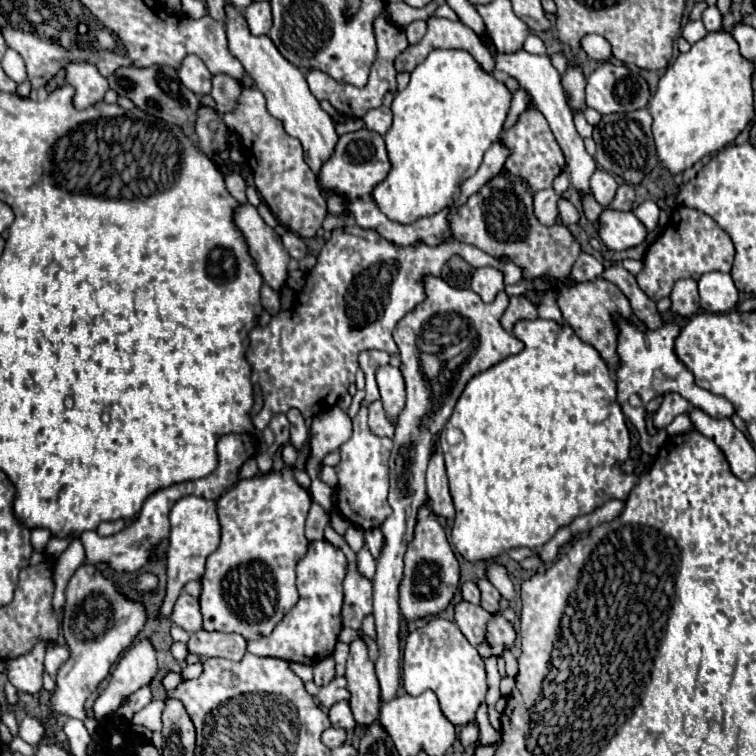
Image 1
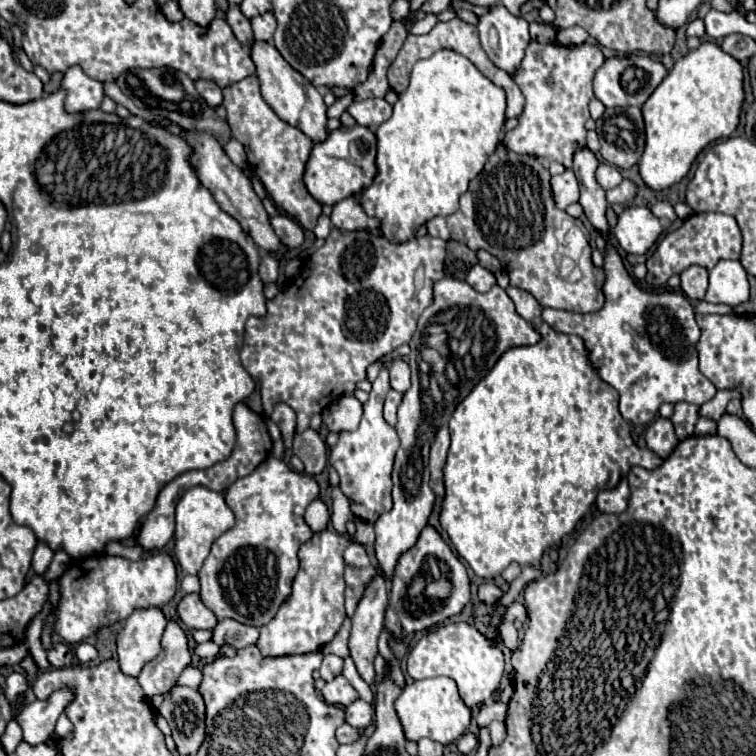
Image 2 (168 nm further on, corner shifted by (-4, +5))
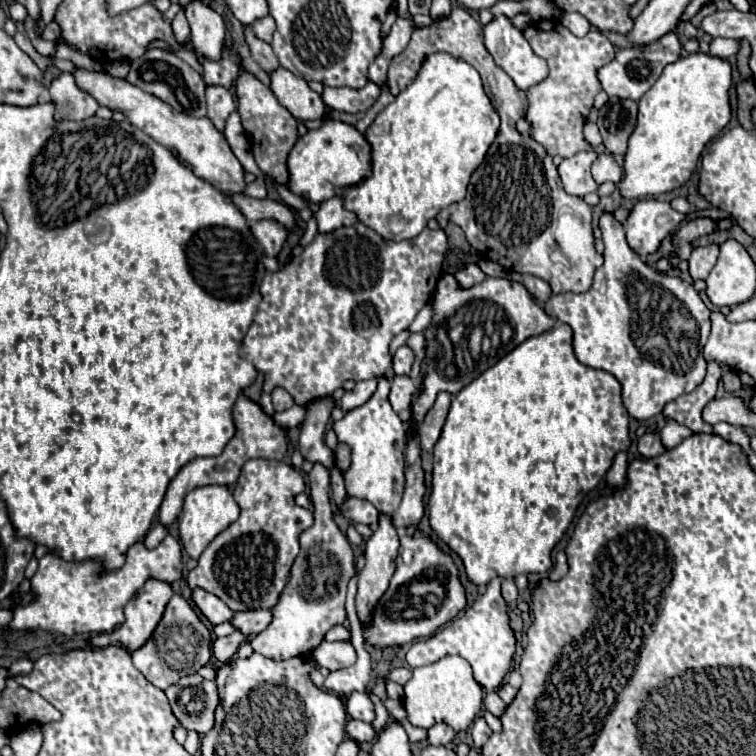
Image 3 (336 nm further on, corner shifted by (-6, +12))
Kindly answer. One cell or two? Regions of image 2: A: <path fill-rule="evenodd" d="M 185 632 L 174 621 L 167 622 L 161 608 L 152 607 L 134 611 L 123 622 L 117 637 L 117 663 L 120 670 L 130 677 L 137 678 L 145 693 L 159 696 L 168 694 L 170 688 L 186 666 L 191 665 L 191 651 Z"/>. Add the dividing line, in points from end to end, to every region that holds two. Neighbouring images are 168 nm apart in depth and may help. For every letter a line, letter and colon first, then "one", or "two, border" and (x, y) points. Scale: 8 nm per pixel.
A: two, border (167, 622), (161, 635), (160, 652), (141, 669), (137, 678)

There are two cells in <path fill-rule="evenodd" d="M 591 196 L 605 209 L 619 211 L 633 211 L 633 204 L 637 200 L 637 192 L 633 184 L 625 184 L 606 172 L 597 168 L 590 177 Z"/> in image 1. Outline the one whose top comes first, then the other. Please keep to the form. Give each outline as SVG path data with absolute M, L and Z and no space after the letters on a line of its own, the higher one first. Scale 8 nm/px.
M597 168L590 177L591 196L602 207L606 207L614 199L620 180L606 170Z
M620 182L614 199L606 205L605 209L619 211L633 211L633 204L637 200L637 192L633 184L625 184Z

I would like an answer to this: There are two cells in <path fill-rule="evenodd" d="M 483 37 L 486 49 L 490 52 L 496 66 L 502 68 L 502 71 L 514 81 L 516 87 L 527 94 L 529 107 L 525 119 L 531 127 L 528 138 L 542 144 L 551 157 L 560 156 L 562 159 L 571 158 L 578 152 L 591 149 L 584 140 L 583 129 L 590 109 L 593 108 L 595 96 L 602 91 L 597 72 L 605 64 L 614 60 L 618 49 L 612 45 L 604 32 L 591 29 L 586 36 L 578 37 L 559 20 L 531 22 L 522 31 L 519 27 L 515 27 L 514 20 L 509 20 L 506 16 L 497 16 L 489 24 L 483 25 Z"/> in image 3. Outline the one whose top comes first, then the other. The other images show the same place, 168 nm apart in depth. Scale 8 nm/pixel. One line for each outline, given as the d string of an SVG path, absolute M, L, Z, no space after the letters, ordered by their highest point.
M506 16L493 18L492 22L483 25L483 37L486 49L490 52L496 66L502 68L502 71L506 72L516 87L523 92L526 93L529 88L541 84L548 77L549 69L546 60L535 55L528 40L524 38L523 31L519 27L515 27L514 20L509 20Z
M559 20L531 22L523 30L523 34L532 50L534 50L535 55L546 60L549 69L548 77L541 84L529 88L529 91L526 92L529 107L525 119L531 127L529 128L528 138L542 144L551 157L560 156L562 159L571 158L578 152L591 149L590 145L584 140L583 129L585 121L588 119L588 114L590 114L590 109L593 108L595 96L602 91L597 72L605 64L614 60L618 48L613 46L611 40L599 29L591 29L586 33L586 36L578 37L570 32L569 28L564 27Z

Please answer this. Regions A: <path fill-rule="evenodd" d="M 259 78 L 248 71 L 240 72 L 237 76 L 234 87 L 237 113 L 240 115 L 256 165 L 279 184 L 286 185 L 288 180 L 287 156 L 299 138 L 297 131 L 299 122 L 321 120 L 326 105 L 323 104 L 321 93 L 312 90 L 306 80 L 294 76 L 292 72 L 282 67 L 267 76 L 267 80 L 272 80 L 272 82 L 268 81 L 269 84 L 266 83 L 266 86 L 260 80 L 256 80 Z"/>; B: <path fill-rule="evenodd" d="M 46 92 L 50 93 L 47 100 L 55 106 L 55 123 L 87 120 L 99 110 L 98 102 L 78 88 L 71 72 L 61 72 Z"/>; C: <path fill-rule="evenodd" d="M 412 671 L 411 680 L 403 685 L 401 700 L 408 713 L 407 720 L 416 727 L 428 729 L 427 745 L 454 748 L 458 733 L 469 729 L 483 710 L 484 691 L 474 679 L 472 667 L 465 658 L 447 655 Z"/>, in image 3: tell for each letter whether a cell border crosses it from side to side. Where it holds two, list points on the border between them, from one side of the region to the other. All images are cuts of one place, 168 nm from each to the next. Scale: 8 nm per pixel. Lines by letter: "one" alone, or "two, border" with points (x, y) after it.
A: two, border (269, 83), (275, 98), (299, 121)
B: one
C: two, border (428, 729), (434, 723), (442, 722), (447, 723), (458, 732)

